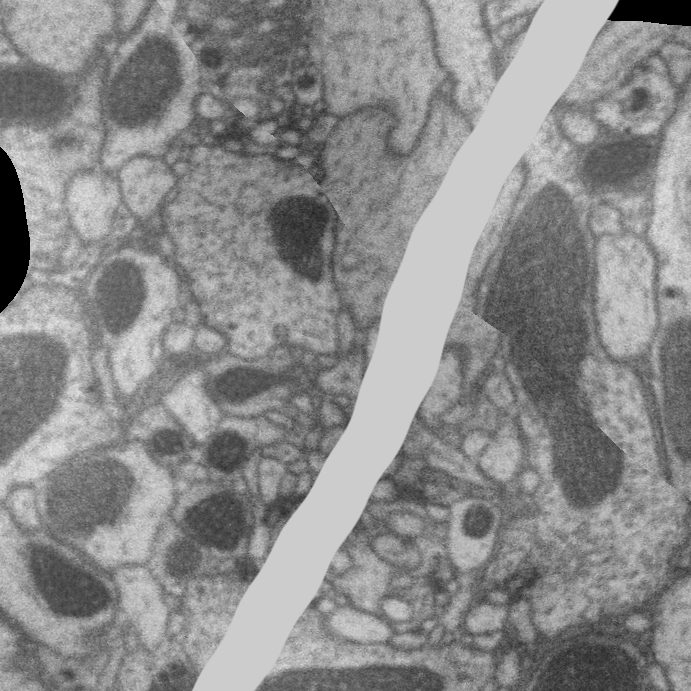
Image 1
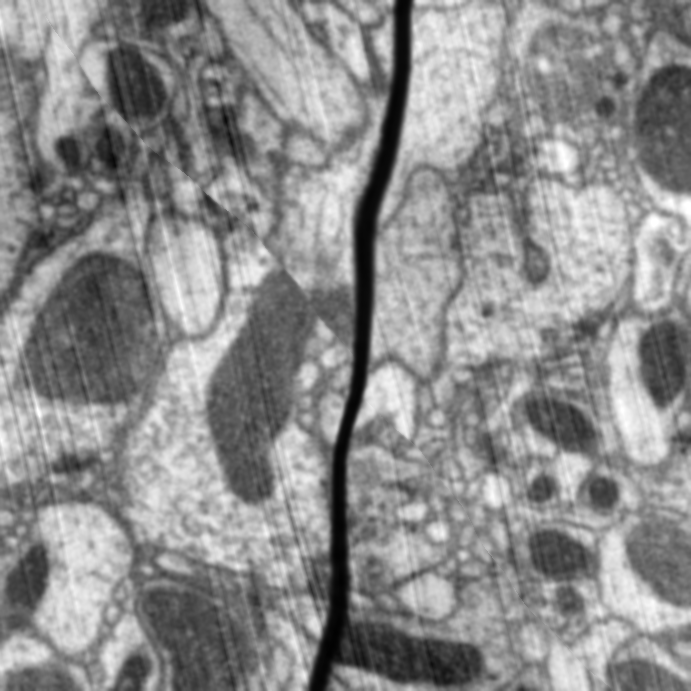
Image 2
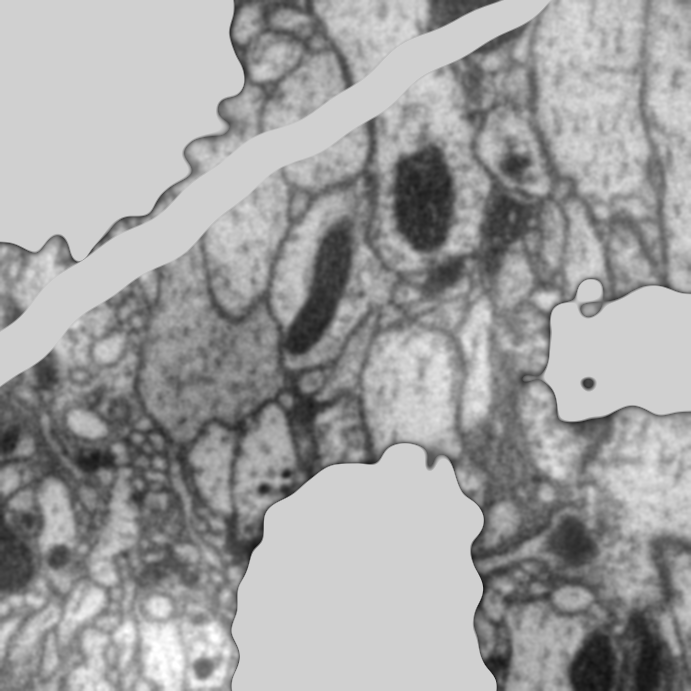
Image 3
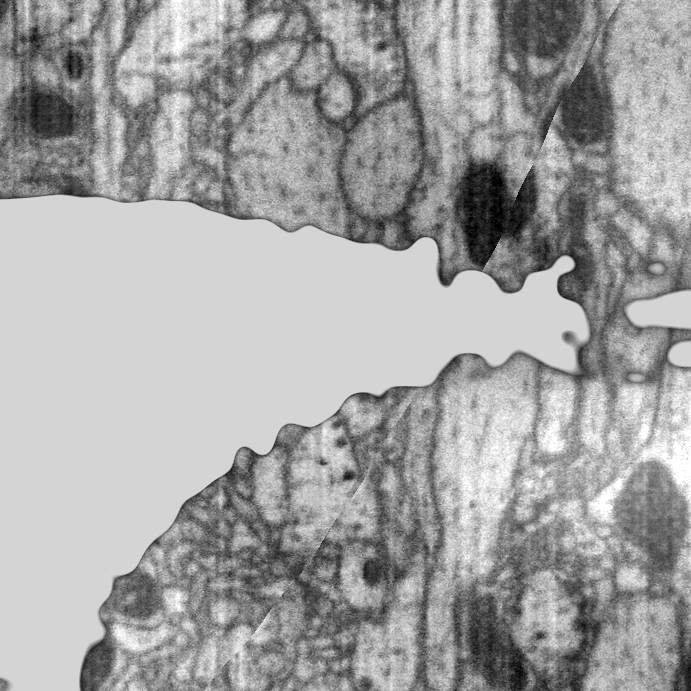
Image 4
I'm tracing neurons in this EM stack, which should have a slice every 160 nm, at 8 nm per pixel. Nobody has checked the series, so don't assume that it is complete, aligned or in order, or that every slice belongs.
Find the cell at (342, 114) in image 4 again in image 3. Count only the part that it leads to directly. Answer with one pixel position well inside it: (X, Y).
(272, 57)

